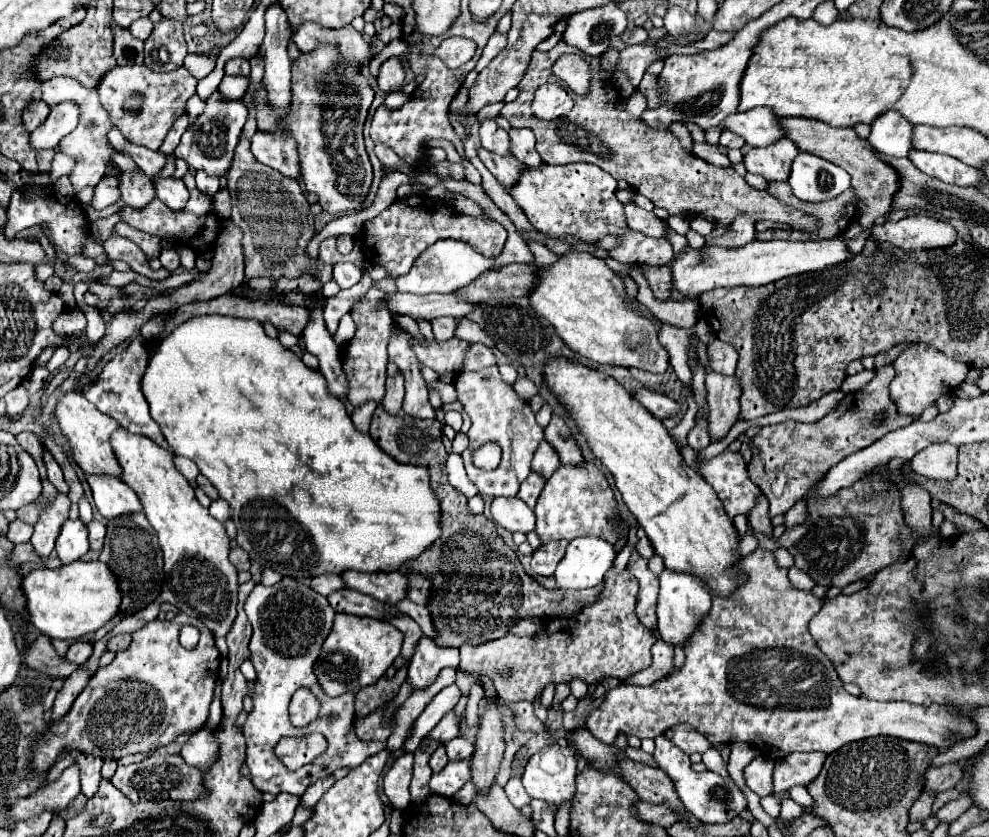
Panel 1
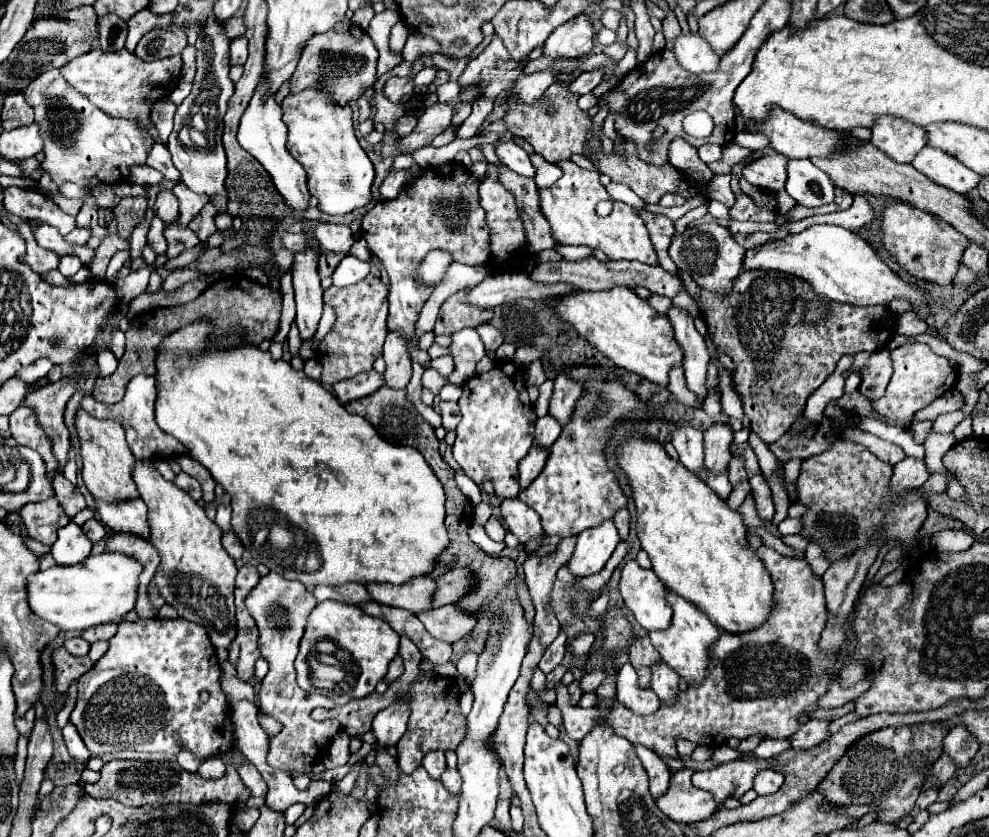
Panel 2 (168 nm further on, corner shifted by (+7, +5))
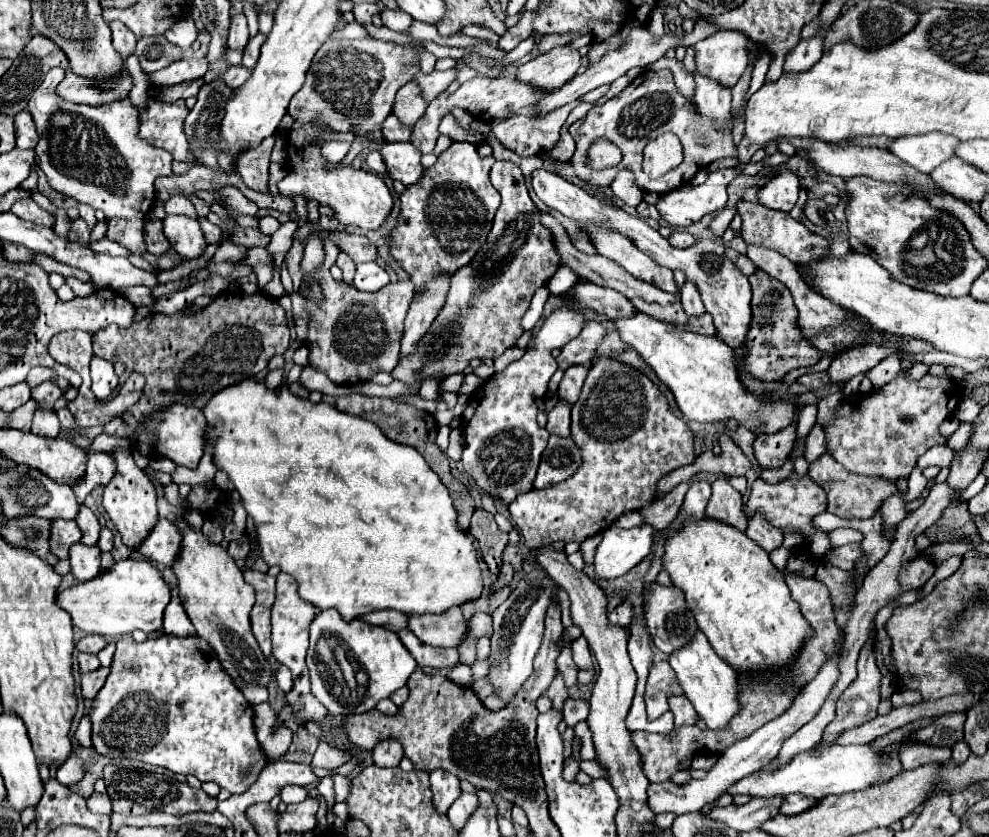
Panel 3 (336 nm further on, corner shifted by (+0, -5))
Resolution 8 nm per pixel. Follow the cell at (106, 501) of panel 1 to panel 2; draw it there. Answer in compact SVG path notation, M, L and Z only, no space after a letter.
M127 499L121 503L107 503L99 501L97 503L97 513L101 521L113 529L113 531L129 531L129 533L139 533L141 537L149 537L147 531L147 505L143 499Z

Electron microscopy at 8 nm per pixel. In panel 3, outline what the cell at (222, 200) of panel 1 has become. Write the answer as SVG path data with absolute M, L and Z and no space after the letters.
M200 219L200 227L204 231L204 237L208 243L220 243L222 239L222 229L218 225L212 225L208 219Z

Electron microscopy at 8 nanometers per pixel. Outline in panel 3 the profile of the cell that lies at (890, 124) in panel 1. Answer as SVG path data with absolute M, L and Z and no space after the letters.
M928 133L916 137L900 137L888 149L890 153L894 153L898 159L912 165L914 169L922 173L930 173L934 171L934 167L954 157L958 143L960 139L954 139L952 135Z

